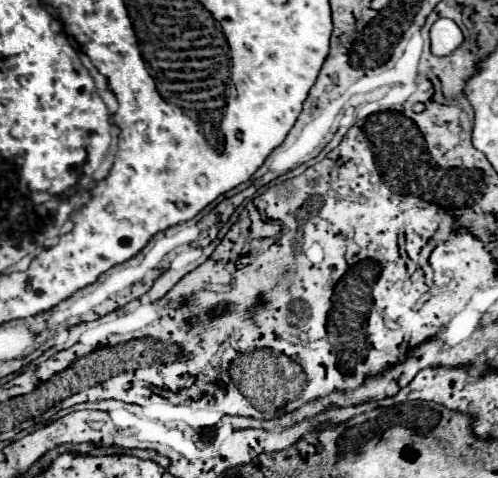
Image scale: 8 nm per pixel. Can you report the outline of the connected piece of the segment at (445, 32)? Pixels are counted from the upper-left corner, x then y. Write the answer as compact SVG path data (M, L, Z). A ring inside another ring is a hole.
M439 18L431 26L429 35L431 52L435 56L449 56L449 54L453 54L465 40L461 28L449 18Z

